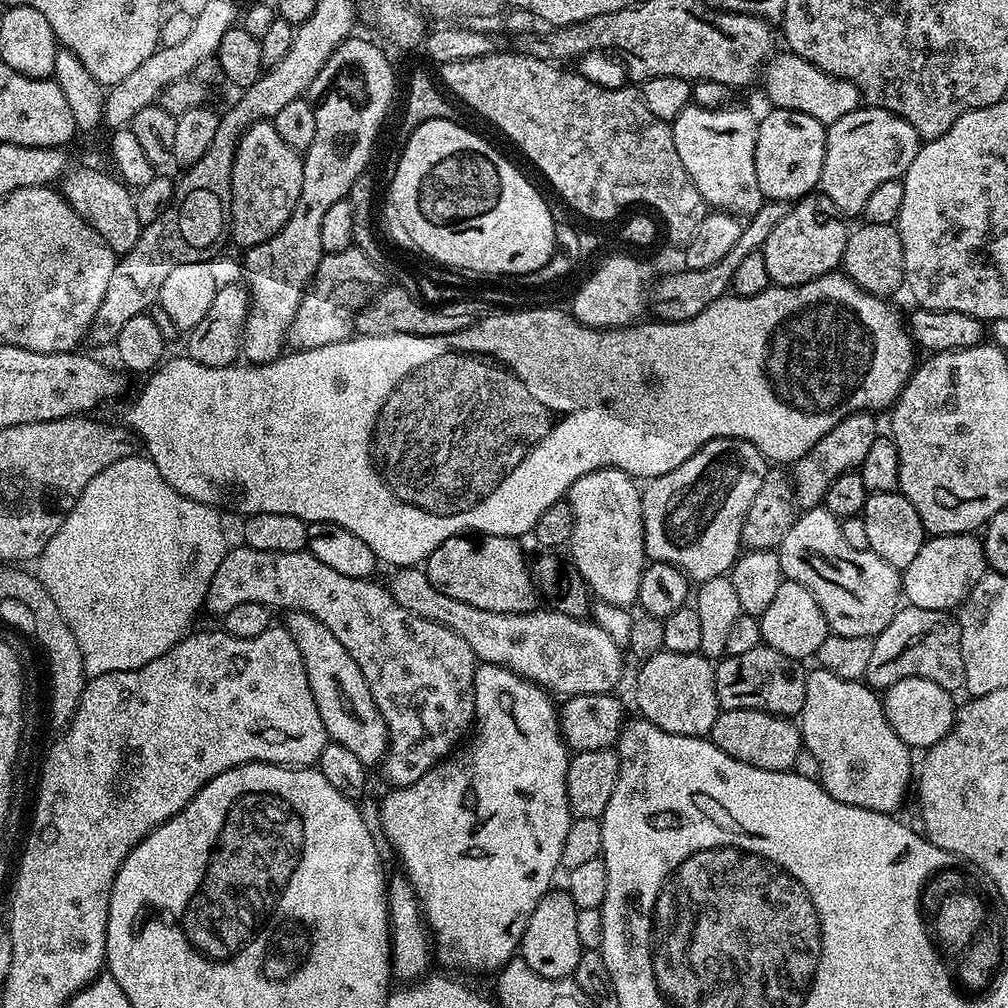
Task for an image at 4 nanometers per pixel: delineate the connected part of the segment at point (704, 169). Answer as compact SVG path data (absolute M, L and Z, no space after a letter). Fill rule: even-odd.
M691 104L672 122L675 145L679 157L686 166L686 174L698 186L698 194L704 196L709 209L730 212L733 216L750 218L765 204L758 186L758 170L754 170L754 151L757 149L757 117L744 108Z

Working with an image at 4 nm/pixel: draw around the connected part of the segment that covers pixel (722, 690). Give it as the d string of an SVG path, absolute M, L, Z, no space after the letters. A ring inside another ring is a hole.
M761 646L746 654L734 654L724 656L715 665L717 702L721 709L730 710L758 710L769 712L775 716L785 718L799 717L802 710L802 702L806 702L806 668L799 660L790 658L786 654L778 654L778 650Z

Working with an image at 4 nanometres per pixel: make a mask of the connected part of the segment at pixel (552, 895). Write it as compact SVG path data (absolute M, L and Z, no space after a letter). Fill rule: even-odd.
M550 890L534 906L534 914L530 914L530 922L526 922L526 934L522 934L522 942L518 954L545 982L564 980L573 975L578 966L578 958L582 951L578 942L577 906L570 898L567 890Z

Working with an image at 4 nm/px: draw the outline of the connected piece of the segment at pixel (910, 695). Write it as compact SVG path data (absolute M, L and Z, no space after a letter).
M902 678L902 682L894 682L894 686L887 688L882 696L884 713L890 726L912 750L930 749L946 738L958 711L958 704L952 700L955 700L953 693L938 686L938 682L930 682L930 678Z

